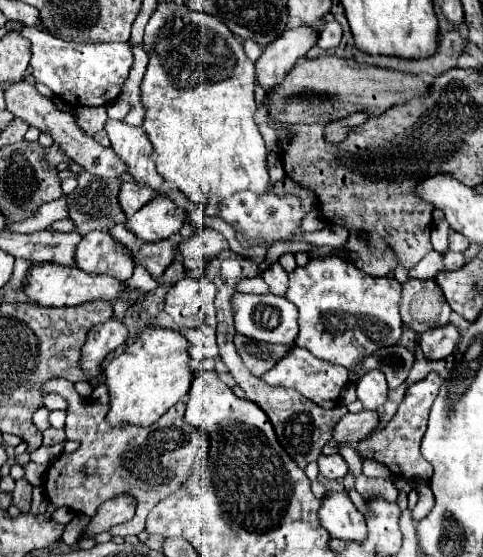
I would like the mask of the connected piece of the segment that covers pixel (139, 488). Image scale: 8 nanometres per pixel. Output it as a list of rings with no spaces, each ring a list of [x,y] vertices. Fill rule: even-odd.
[[[62,378],[48,380],[44,392],[62,394],[68,400],[66,436],[76,438],[80,448],[72,454],[62,454],[46,472],[46,494],[54,506],[66,506],[74,512],[84,512],[94,516],[98,506],[106,500],[130,494],[136,498],[136,516],[120,526],[112,528],[116,536],[140,534],[148,512],[166,496],[174,494],[184,482],[188,482],[194,464],[202,464],[208,456],[208,436],[202,428],[196,428],[184,420],[186,404],[178,402],[160,418],[160,422],[148,428],[124,426],[124,430],[114,430],[104,422],[108,406],[84,400],[74,390],[74,384]]]

